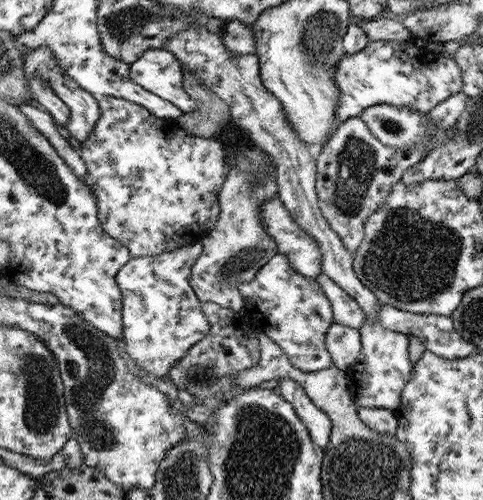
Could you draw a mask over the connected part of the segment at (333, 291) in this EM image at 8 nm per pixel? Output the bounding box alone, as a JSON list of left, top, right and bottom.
[319,276,366,329]

